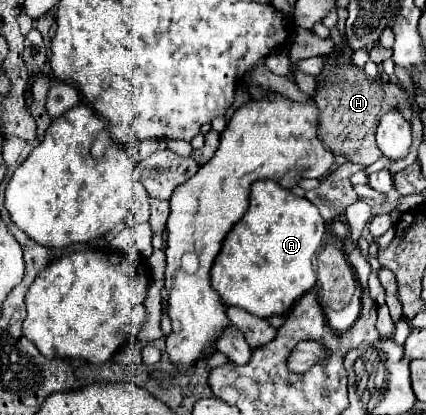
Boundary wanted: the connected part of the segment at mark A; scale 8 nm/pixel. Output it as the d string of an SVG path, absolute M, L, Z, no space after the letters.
M257 180L251 186L249 210L231 228L231 232L223 240L221 252L215 258L215 264L211 268L211 286L219 292L223 304L245 308L255 316L269 318L275 314L287 314L293 308L293 304L317 282L313 258L323 242L323 234L325 220L307 198L295 196L291 190L279 186L273 180Z

